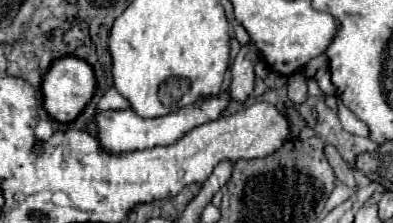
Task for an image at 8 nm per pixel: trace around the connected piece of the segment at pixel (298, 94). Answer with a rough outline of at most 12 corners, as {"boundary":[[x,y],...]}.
{"boundary":[[303,73],[289,77],[289,99],[295,105],[307,99],[307,77]]}

